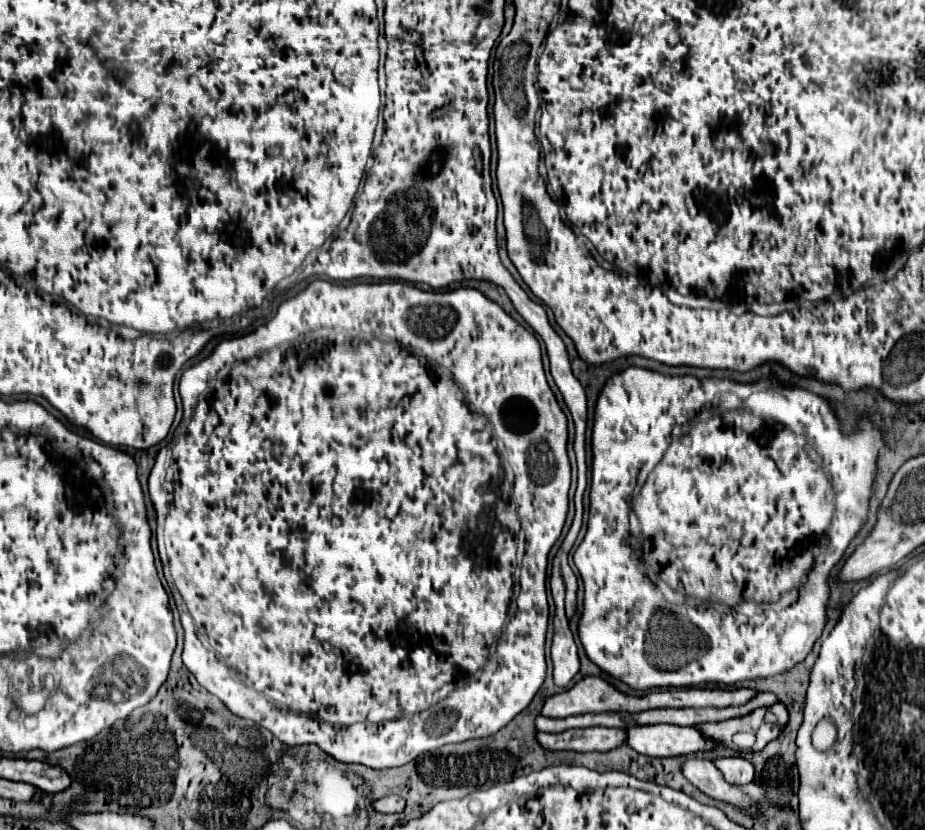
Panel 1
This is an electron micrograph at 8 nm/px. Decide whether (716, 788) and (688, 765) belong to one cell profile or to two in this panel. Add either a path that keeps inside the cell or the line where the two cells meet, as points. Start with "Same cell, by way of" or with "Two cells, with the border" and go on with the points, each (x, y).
Same cell, by way of (713, 778)

